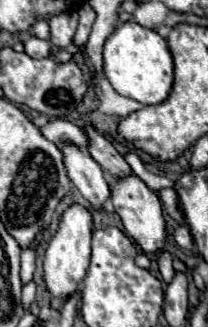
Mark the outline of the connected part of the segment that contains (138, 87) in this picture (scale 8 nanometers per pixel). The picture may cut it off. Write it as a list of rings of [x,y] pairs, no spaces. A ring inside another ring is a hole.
[[[137,21],[119,25],[103,47],[103,67],[109,83],[119,95],[131,97],[143,105],[163,103],[173,87],[173,57],[167,41],[153,29],[141,27]]]

